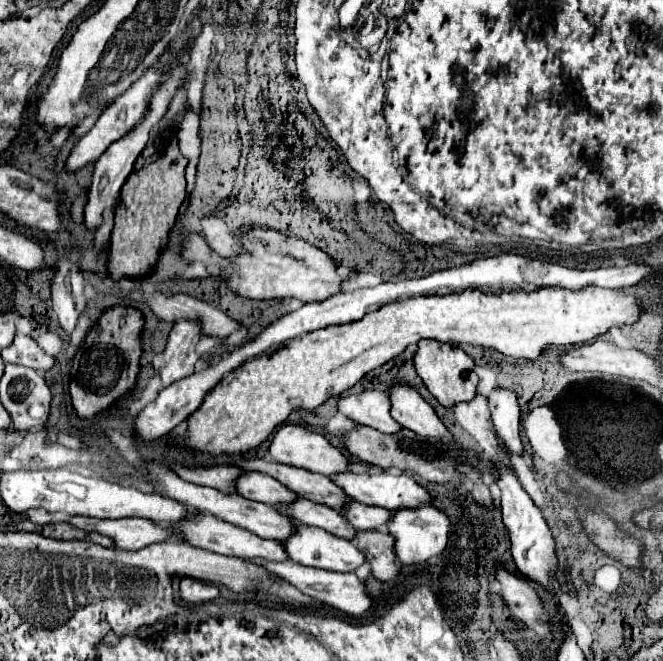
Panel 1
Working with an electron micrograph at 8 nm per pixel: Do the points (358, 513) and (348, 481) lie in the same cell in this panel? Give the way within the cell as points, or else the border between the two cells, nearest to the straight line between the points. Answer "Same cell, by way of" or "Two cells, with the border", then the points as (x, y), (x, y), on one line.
Two cells, with the border (350, 501), (361, 502), (362, 504), (367, 504), (370, 506), (387, 508), (389, 511), (392, 511)

